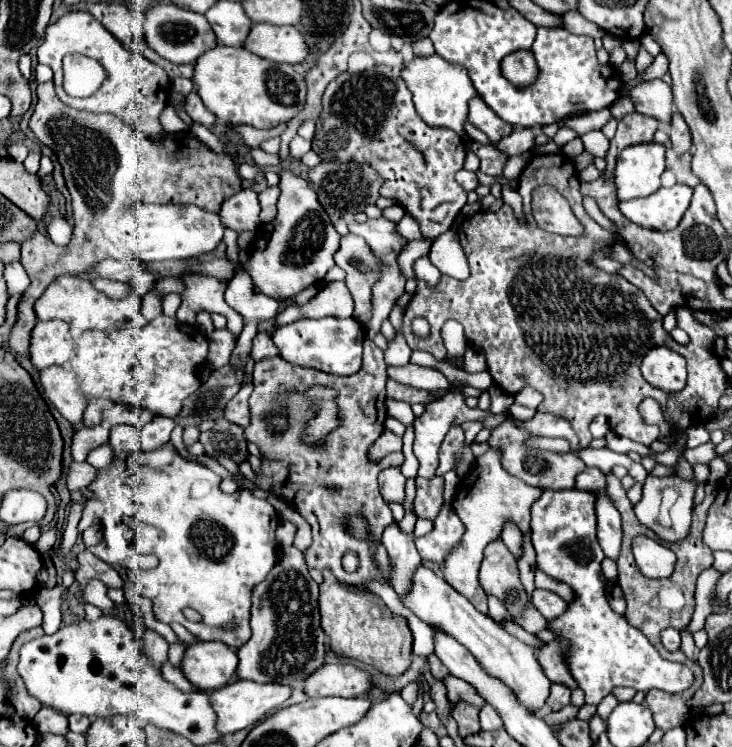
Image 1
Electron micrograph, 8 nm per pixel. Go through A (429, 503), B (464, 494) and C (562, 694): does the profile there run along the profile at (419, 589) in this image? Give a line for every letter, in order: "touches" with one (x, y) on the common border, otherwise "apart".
A: apart
B: touches (461, 594)
C: touches (548, 695)

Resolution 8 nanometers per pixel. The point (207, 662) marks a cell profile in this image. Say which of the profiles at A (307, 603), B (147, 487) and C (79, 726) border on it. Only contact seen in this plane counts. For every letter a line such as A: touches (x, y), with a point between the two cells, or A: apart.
A: touches (237, 662)
B: touches (218, 641)
C: apart

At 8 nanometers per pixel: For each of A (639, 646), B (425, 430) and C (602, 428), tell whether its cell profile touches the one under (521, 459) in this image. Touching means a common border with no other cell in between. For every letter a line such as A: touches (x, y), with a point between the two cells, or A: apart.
A: touches (558, 490)
B: touches (500, 422)
C: apart

